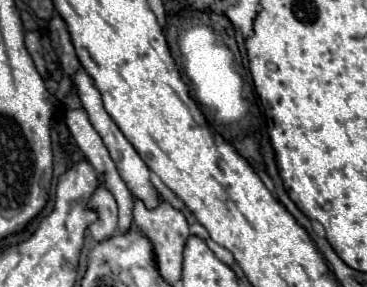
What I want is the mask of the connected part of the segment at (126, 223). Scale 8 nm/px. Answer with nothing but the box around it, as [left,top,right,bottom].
[63,110,133,234]

